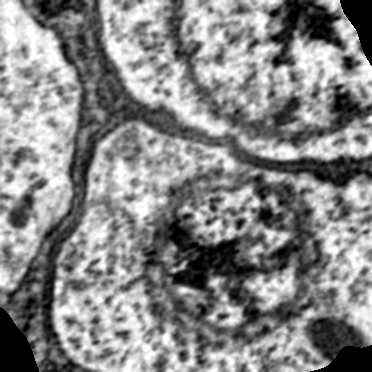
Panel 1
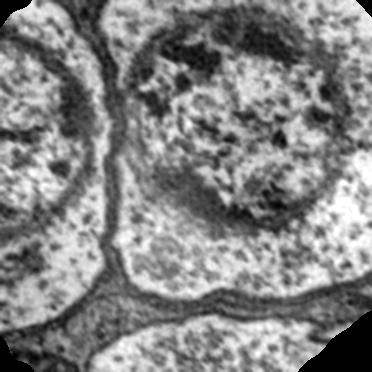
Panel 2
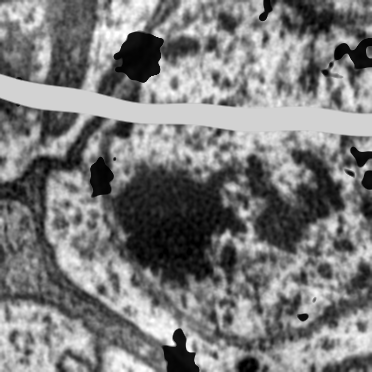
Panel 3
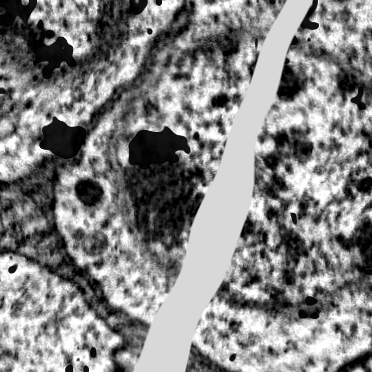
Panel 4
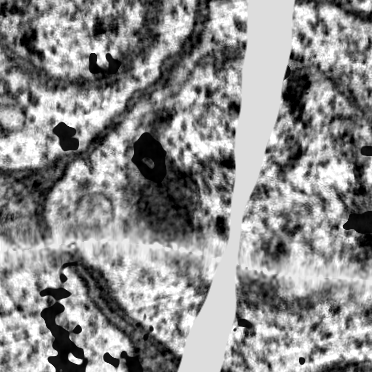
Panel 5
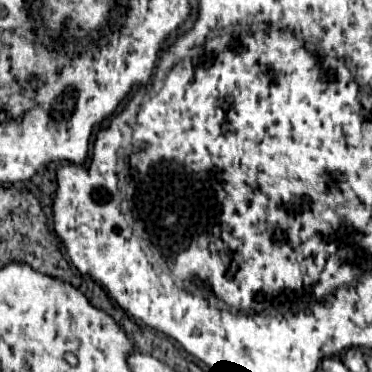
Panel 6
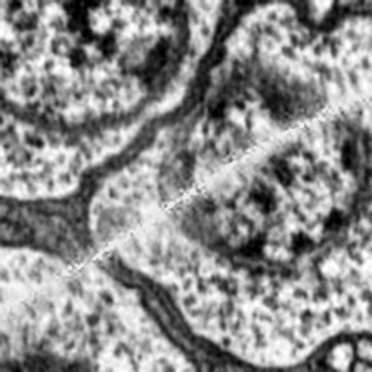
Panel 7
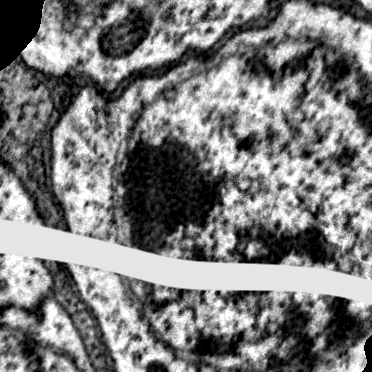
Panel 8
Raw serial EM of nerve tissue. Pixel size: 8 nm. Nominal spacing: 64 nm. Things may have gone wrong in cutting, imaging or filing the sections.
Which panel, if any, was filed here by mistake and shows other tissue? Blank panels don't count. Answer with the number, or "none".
none

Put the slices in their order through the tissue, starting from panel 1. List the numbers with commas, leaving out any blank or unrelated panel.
1, 7, 2, 5, 4, 6, 8, 3

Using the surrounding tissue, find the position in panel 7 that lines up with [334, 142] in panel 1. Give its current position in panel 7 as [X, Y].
[205, 36]

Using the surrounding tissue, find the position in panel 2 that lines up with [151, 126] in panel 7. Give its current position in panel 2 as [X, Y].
[121, 161]

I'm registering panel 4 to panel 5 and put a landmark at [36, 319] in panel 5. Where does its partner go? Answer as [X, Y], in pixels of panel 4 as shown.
[38, 329]

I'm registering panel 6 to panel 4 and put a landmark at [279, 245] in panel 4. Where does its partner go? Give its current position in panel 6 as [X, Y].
[260, 237]

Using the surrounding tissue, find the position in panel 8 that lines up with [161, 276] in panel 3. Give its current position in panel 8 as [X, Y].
[129, 231]

